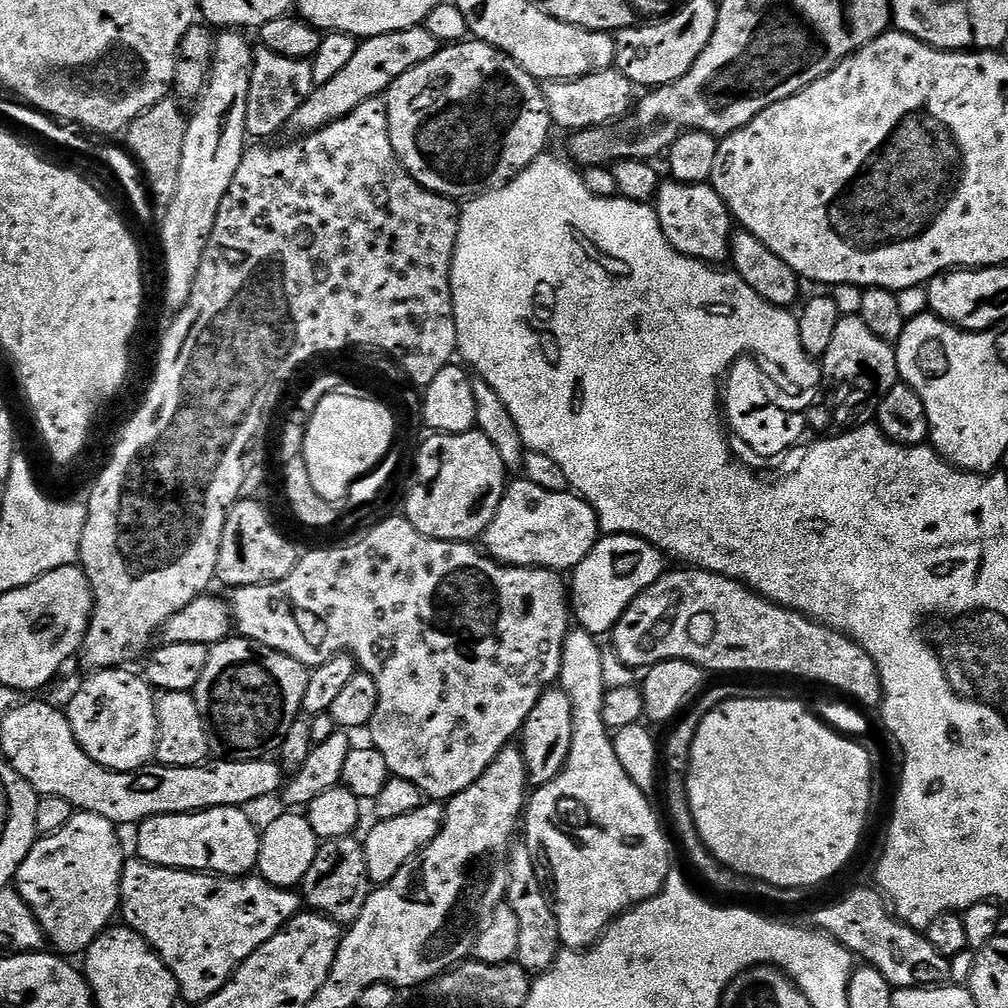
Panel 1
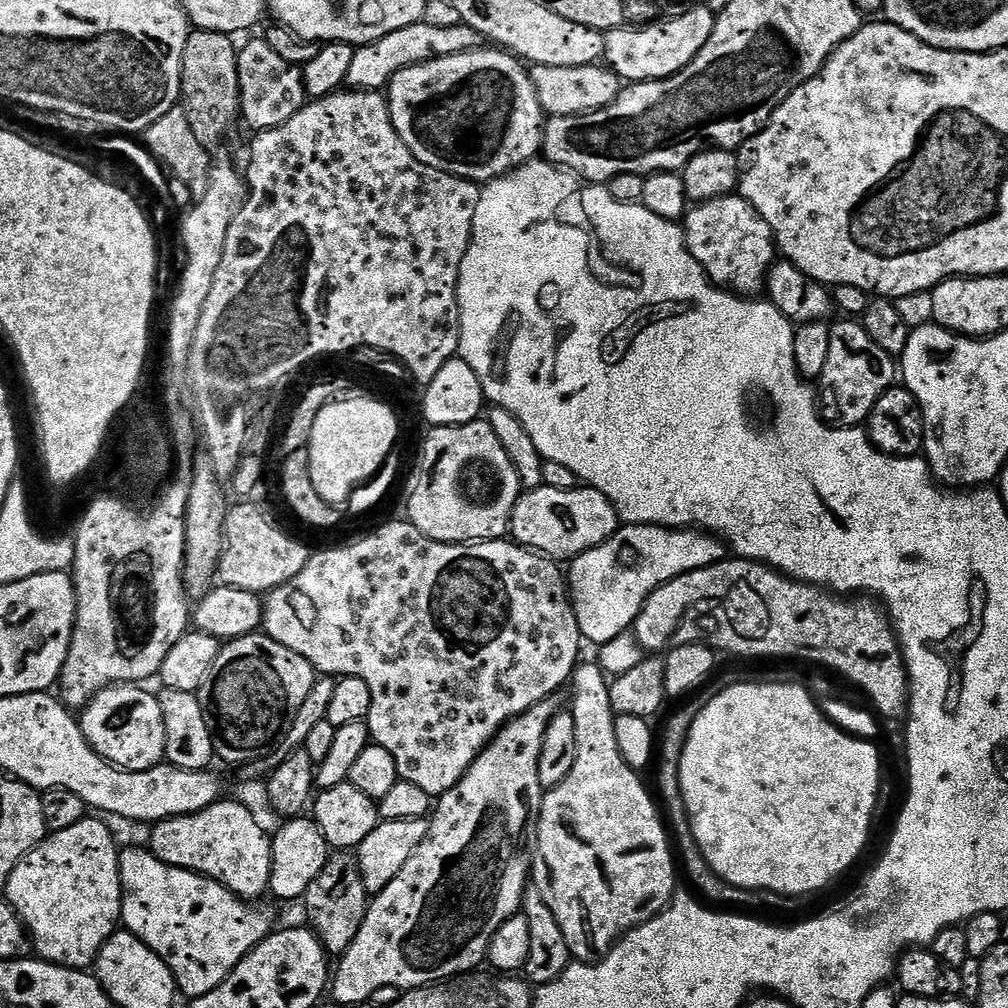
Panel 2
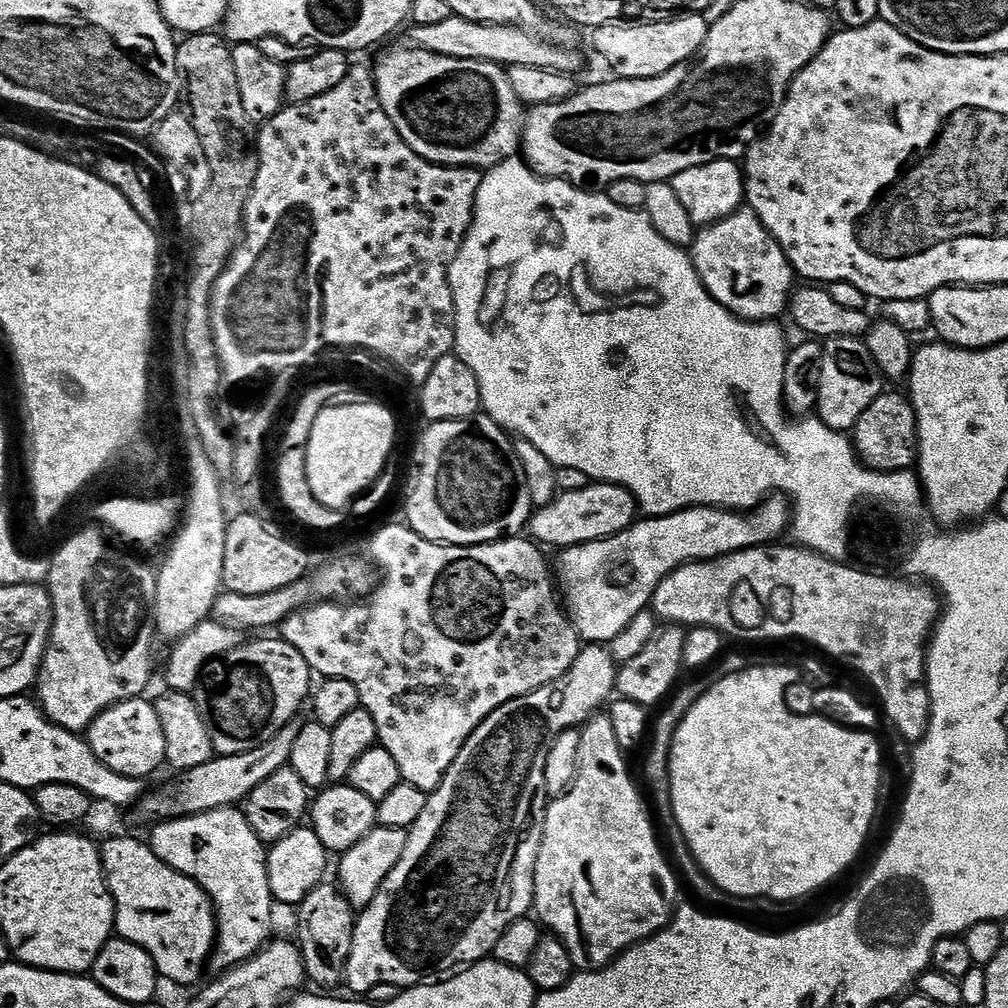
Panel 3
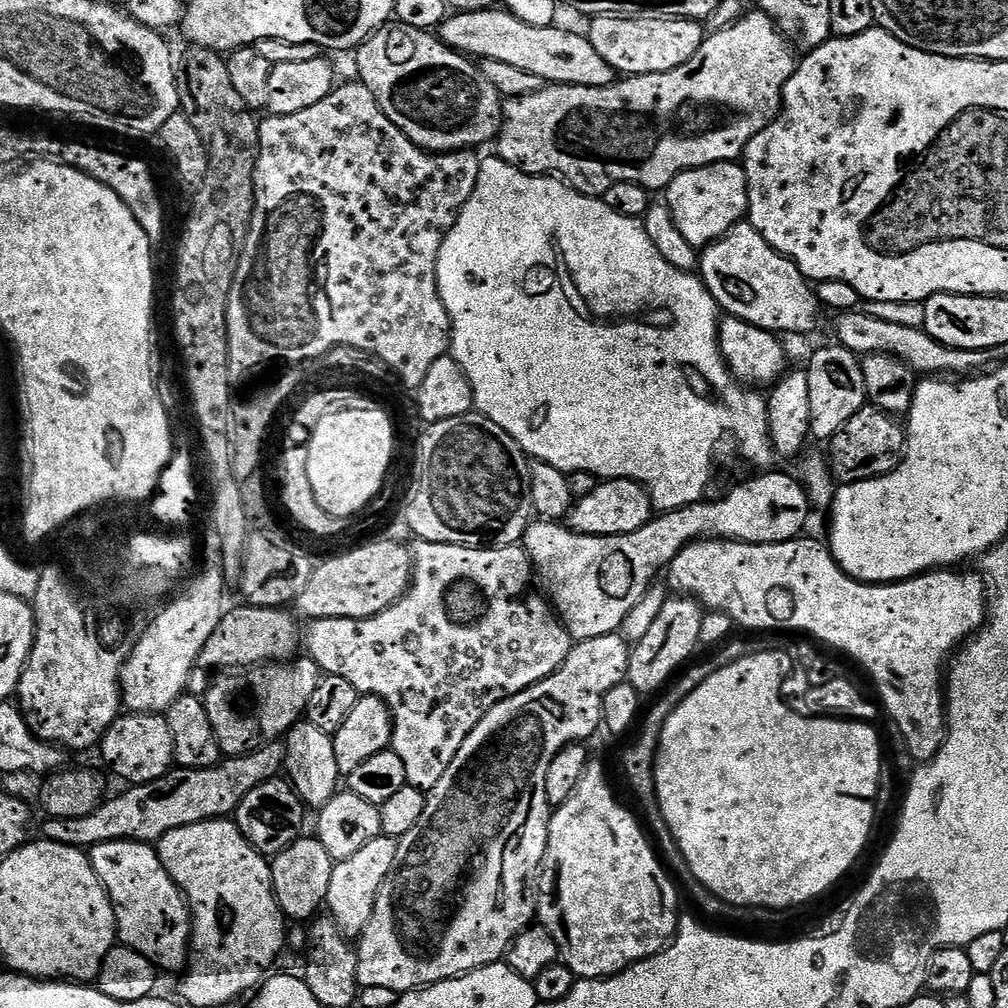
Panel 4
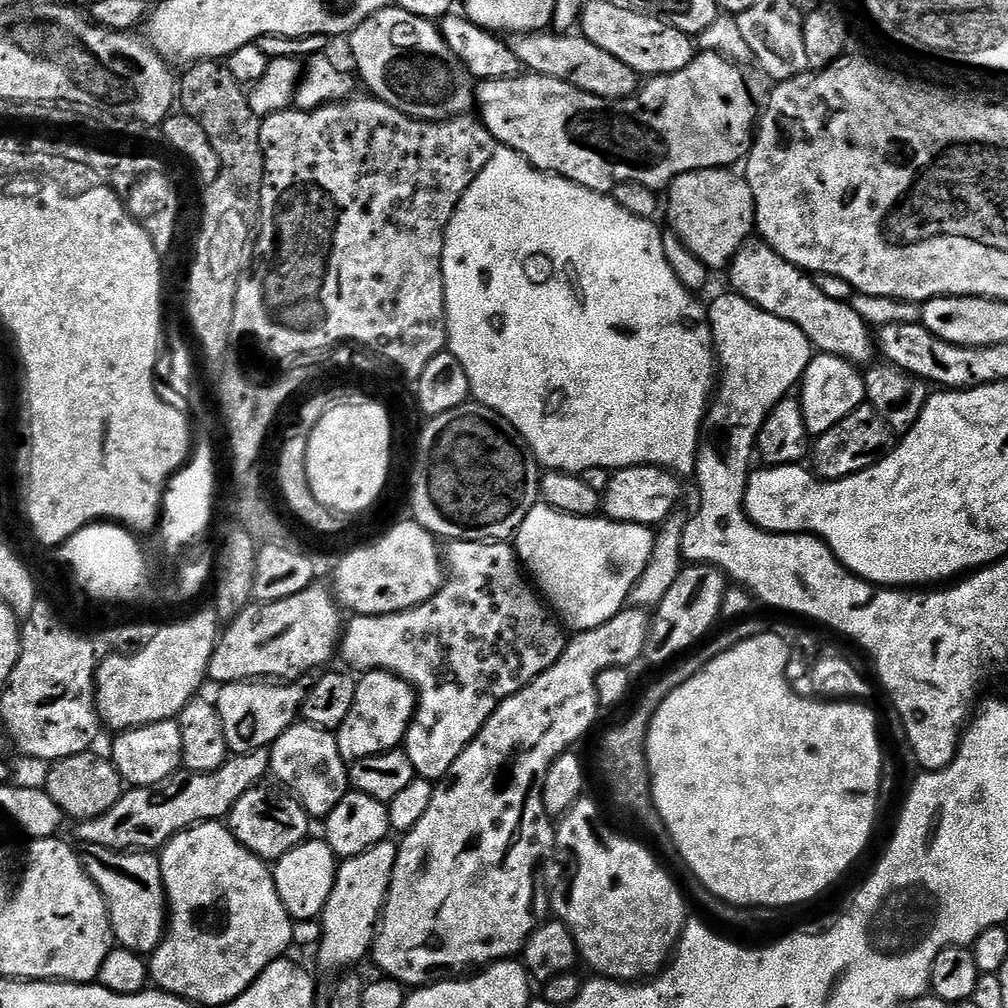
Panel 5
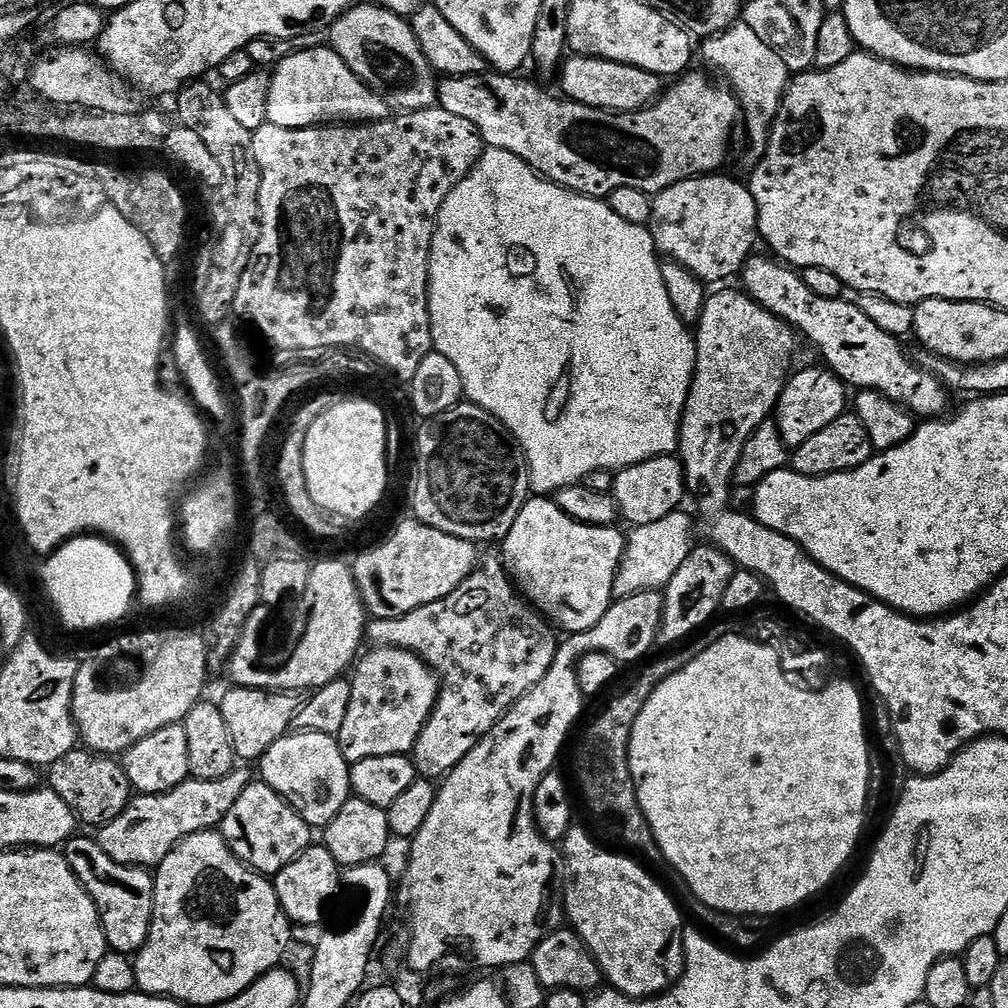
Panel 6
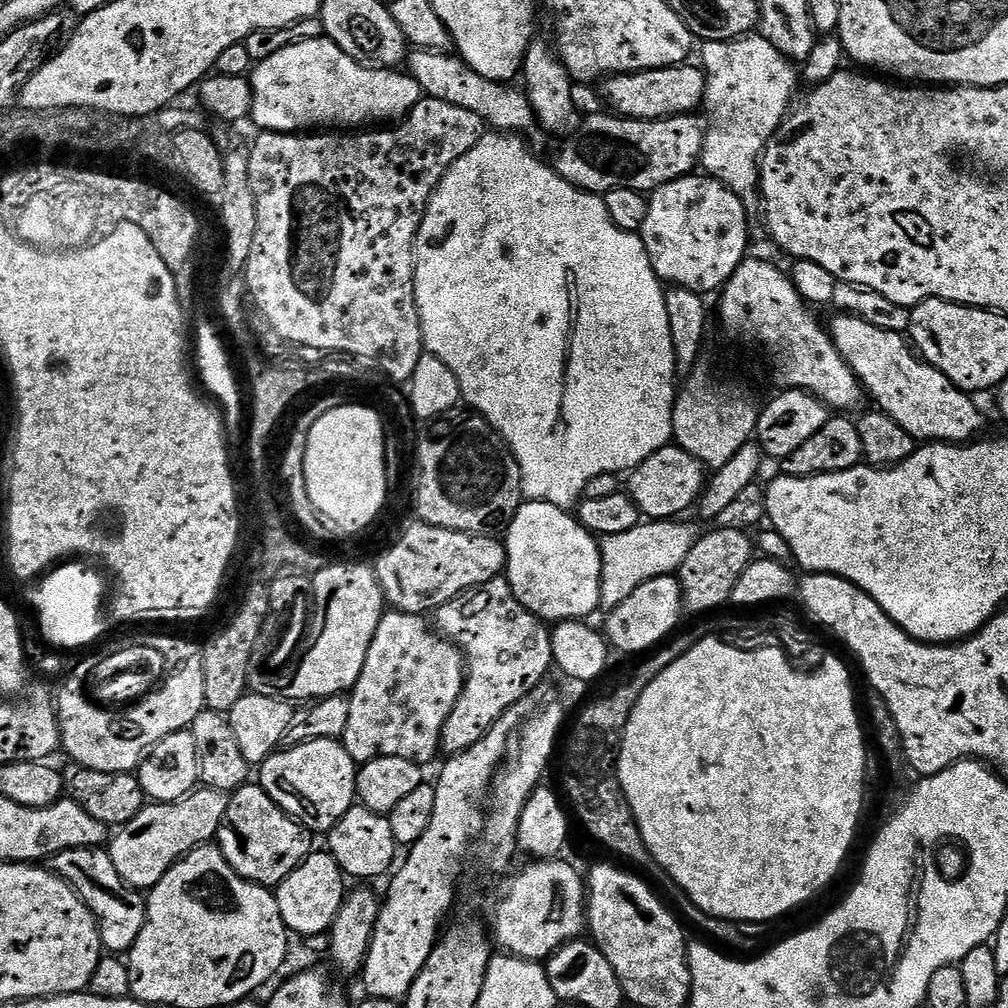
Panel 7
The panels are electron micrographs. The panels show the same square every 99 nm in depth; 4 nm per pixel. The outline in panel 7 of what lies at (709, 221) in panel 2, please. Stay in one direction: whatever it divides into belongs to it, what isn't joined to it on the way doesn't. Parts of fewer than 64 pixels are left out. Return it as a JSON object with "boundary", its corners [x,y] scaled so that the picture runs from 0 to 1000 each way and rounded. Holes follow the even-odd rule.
{"boundary":[[[829,312],[825,321],[820,322],[820,327],[837,358],[845,364],[847,371],[857,382],[858,390],[869,400],[866,402],[887,415],[887,419],[891,419],[891,423],[895,423],[895,427],[899,427],[899,431],[903,431],[910,438],[958,440],[967,438],[975,430],[972,428],[976,425],[976,409],[964,398],[967,396],[953,385],[948,385],[946,379],[938,375],[938,371],[935,371],[927,362],[910,352],[894,330],[863,323],[863,319],[840,312]]]}

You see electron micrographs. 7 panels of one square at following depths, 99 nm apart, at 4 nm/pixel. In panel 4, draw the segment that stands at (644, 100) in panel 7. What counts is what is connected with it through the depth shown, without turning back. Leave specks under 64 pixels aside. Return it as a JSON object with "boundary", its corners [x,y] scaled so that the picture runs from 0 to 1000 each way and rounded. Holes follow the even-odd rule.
{"boundary":[[[496,6],[475,8],[469,12],[449,11],[437,23],[435,35],[443,48],[449,48],[473,61],[502,62],[514,65],[522,73],[532,75],[545,84],[568,83],[582,87],[600,87],[608,82],[606,65],[585,46],[582,35],[563,32],[557,26],[531,28],[518,22],[508,12]]]}

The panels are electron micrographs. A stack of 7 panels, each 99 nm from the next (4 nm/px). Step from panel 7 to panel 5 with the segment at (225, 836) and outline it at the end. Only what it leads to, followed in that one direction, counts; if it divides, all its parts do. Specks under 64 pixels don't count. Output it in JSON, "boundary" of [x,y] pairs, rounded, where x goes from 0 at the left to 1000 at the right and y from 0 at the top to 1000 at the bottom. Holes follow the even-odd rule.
{"boundary":[[[262,781],[250,782],[240,788],[240,792],[236,792],[228,807],[228,820],[240,840],[246,841],[263,855],[273,855],[279,853],[288,843],[292,843],[292,839],[307,832],[308,811],[293,790],[277,781]]]}

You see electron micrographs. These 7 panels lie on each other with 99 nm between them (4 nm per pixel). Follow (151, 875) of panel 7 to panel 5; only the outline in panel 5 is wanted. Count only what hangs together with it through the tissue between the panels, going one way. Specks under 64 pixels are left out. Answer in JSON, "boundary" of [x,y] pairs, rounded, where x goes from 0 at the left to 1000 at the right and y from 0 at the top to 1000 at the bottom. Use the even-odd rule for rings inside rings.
{"boundary":[[[258,742],[255,746],[231,749],[215,766],[185,766],[163,774],[148,782],[131,782],[124,785],[105,808],[92,813],[80,813],[74,818],[80,838],[92,837],[108,841],[110,845],[154,846],[162,842],[178,825],[203,815],[218,815],[248,783],[268,766],[268,746]]]}

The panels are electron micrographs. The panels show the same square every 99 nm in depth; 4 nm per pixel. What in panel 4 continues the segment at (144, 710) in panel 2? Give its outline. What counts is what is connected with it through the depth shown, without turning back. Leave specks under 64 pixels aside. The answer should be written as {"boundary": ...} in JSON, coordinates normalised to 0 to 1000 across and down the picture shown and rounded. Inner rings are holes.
{"boundary":[[[132,706],[120,709],[105,724],[103,733],[97,739],[103,745],[103,754],[111,766],[128,779],[148,778],[164,770],[172,761],[173,736],[169,720],[162,709],[149,706]]]}

